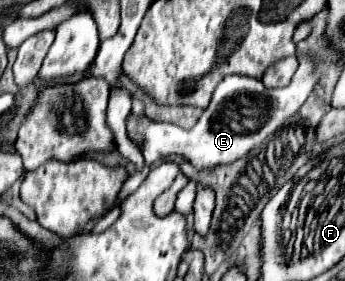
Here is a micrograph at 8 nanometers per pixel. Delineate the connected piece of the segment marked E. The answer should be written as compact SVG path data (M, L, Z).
M301 52L299 54L299 72L293 74L291 82L285 88L273 88L267 90L261 80L257 78L245 78L245 76L227 76L217 90L213 92L209 108L203 112L199 122L191 130L183 130L175 124L163 124L153 122L149 118L127 118L127 130L135 140L143 142L143 156L145 166L143 170L129 176L121 188L121 194L117 194L116 205L121 206L131 192L135 192L143 180L149 174L149 168L153 162L165 158L165 156L181 156L191 166L201 170L211 170L221 164L233 164L235 160L247 156L255 146L259 146L267 136L277 132L285 126L285 122L299 112L299 108L305 104L309 94L319 82L317 66L323 62L323 56Z

